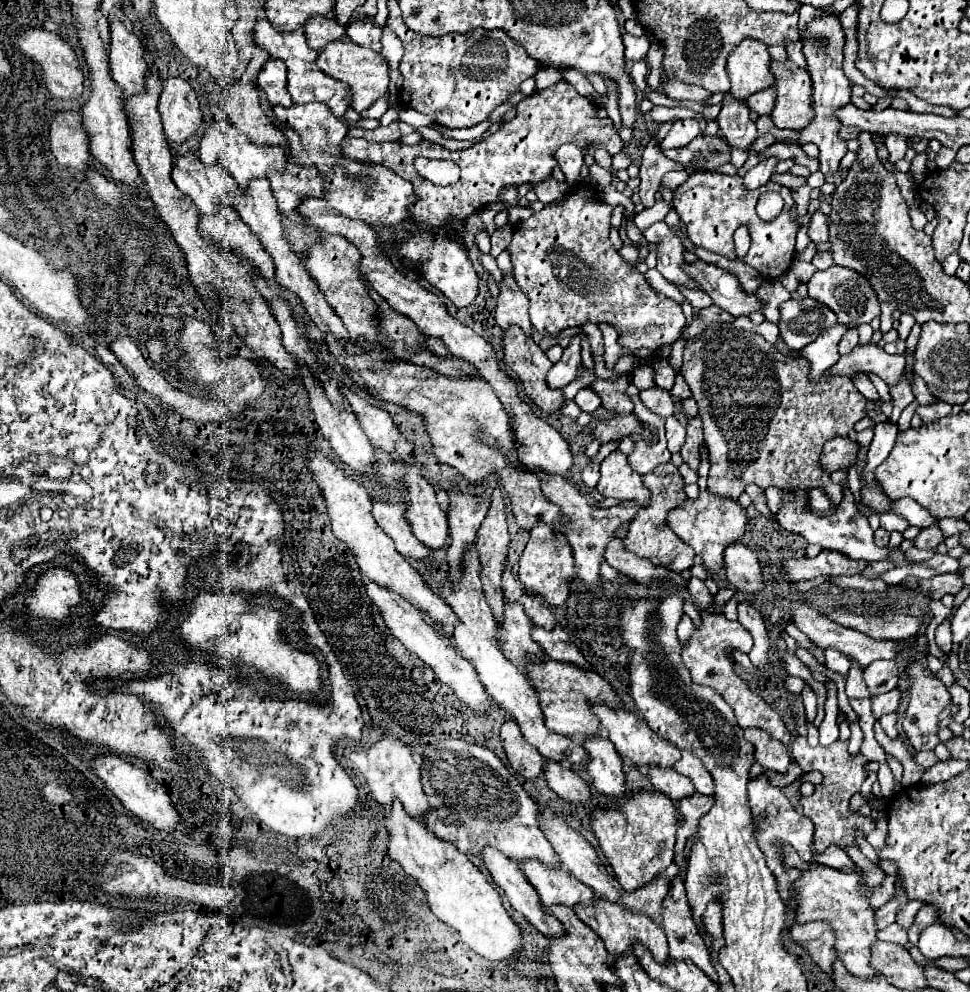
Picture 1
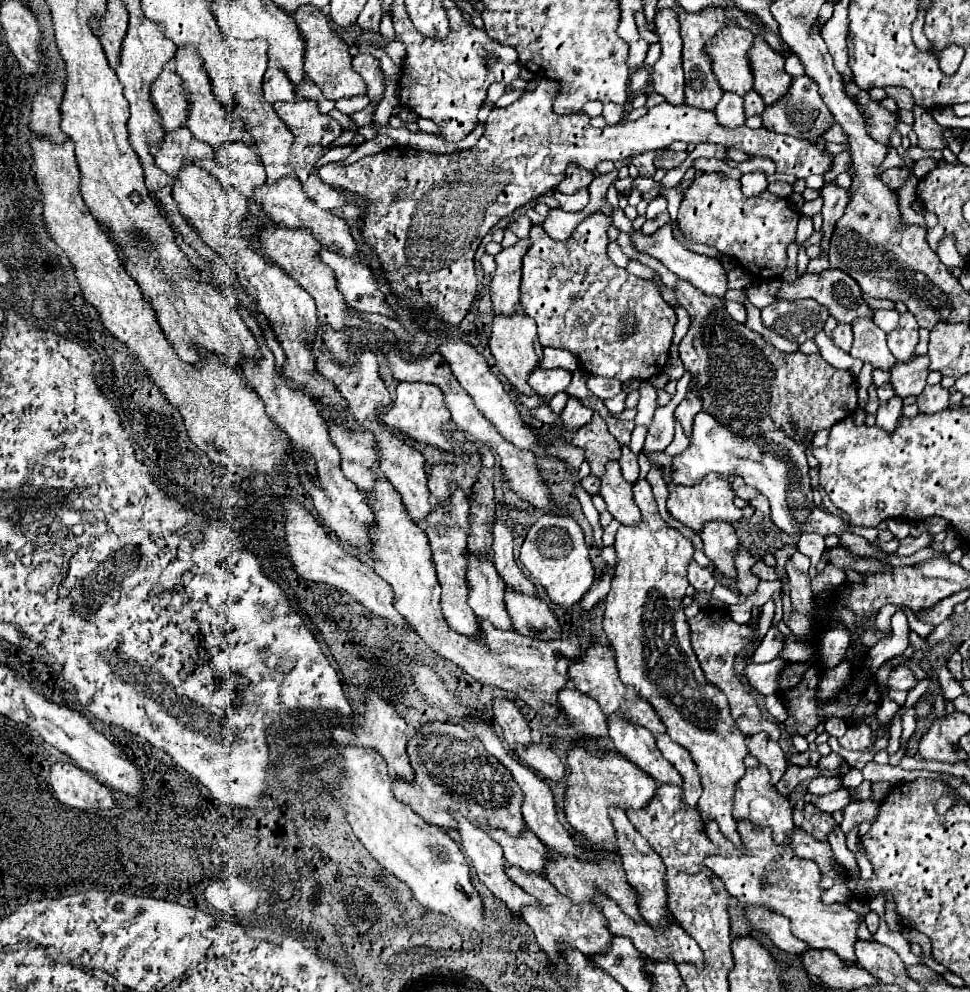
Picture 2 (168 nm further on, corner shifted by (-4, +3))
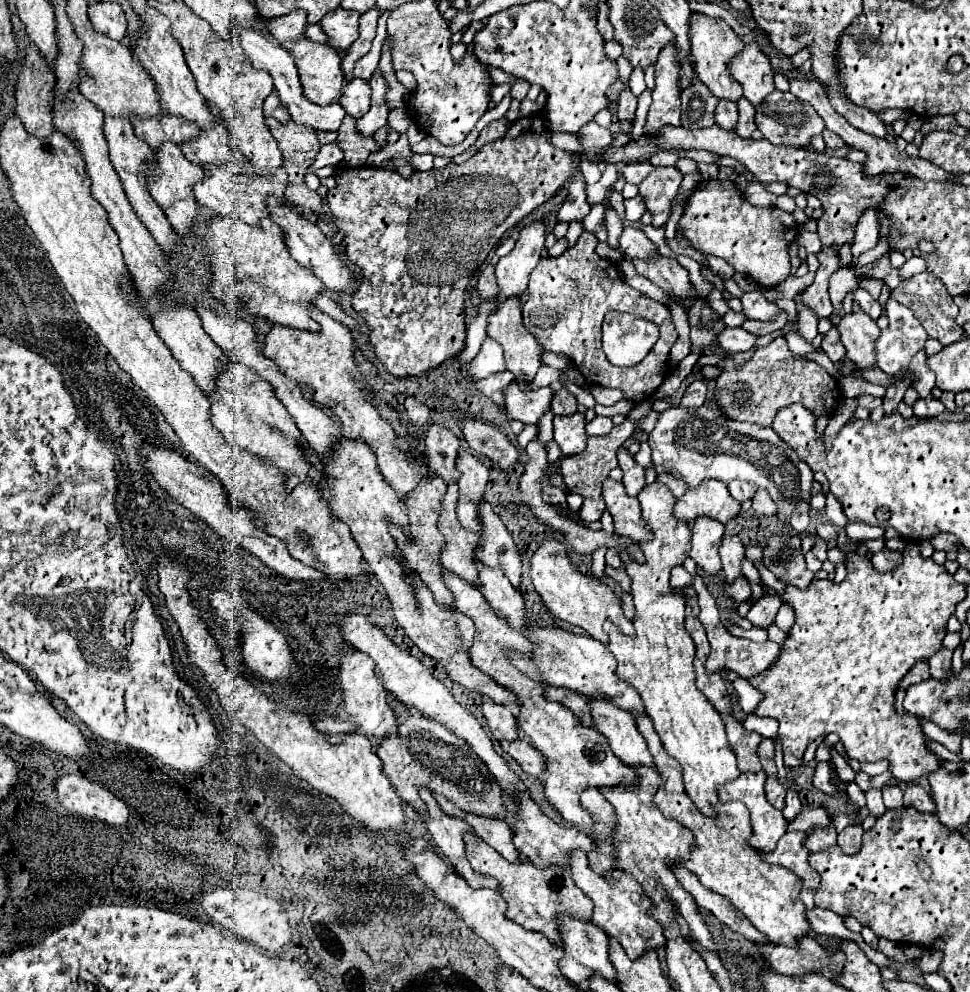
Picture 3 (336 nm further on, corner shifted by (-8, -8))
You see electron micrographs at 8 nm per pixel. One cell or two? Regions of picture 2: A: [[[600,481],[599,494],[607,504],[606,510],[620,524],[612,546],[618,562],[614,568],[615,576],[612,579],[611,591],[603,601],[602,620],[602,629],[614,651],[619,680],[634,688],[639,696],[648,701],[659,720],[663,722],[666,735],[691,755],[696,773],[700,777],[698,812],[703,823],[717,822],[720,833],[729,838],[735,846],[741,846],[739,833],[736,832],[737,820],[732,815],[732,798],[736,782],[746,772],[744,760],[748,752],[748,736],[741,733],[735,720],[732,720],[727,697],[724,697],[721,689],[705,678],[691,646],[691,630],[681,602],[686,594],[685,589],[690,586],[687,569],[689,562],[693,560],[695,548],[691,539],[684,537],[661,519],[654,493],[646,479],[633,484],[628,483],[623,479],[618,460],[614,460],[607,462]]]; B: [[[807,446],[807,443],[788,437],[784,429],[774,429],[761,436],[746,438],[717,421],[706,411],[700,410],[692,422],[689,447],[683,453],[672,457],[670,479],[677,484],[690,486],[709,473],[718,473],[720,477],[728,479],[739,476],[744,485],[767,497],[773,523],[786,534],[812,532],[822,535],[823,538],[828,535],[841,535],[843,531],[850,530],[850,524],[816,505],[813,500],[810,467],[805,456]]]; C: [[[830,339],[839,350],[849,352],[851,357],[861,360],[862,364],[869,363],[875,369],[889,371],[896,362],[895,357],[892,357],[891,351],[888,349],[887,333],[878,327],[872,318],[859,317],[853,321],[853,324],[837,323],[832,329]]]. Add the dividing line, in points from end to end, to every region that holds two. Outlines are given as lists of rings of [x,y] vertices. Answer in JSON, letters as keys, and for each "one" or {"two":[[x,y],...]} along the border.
{"A":{"two":[[633,484],[632,497],[638,506],[641,517],[637,524],[620,524]]},"B":"one","C":{"two":[[851,324],[852,342],[848,351]]}}

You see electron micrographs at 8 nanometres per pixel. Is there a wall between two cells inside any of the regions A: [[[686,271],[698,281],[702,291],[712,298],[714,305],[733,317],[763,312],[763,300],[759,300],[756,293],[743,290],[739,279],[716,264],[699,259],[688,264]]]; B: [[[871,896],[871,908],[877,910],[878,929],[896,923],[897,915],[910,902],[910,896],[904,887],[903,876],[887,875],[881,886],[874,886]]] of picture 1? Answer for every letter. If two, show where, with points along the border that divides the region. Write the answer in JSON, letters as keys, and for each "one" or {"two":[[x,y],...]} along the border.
{"A":"one","B":{"two":[[895,875],[892,896],[886,902],[883,902],[877,910]]}}

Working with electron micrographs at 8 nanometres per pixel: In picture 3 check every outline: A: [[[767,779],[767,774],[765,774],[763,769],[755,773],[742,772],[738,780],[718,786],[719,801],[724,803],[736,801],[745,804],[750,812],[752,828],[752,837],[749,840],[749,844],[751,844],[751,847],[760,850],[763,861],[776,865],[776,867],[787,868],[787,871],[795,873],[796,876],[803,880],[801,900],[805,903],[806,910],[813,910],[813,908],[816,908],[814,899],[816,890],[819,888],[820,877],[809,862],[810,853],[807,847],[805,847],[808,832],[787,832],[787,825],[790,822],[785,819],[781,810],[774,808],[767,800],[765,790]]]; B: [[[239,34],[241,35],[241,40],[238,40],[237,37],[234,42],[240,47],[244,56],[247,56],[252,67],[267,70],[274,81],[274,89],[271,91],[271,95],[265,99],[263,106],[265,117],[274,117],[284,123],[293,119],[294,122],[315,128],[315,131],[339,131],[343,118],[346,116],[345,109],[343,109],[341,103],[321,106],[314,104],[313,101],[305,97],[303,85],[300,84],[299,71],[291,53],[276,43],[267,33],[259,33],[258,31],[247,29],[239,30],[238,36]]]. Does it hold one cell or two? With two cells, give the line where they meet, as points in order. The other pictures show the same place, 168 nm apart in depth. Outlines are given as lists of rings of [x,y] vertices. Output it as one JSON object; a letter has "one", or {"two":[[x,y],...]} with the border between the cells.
{"A":{"two":[[787,832],[777,841],[773,851],[761,852]]},"B":{"two":[[274,89],[280,102],[292,118]]}}

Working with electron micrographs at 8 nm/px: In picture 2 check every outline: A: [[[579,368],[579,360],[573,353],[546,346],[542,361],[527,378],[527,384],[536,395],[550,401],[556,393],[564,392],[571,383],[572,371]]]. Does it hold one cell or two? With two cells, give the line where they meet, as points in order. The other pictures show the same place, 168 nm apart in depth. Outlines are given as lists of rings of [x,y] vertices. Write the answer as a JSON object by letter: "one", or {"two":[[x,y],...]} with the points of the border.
{"A":{"two":[[538,368],[562,367],[571,372]]}}

